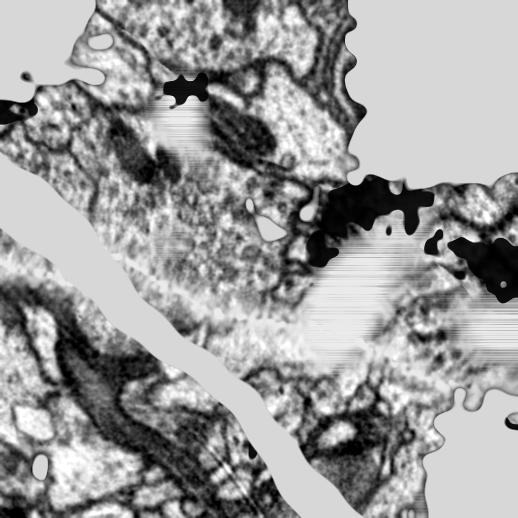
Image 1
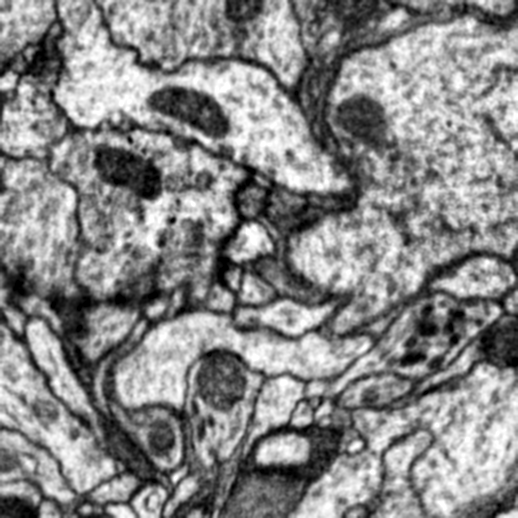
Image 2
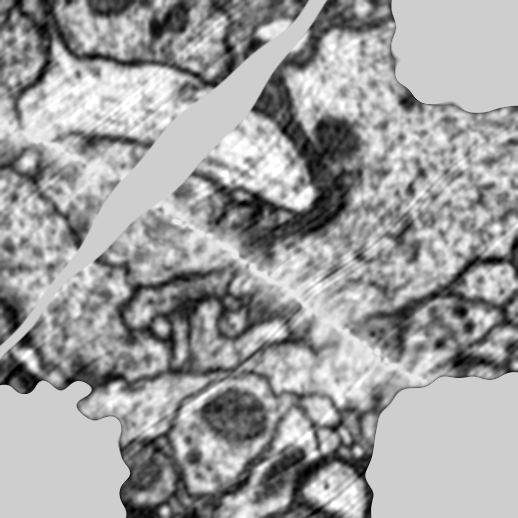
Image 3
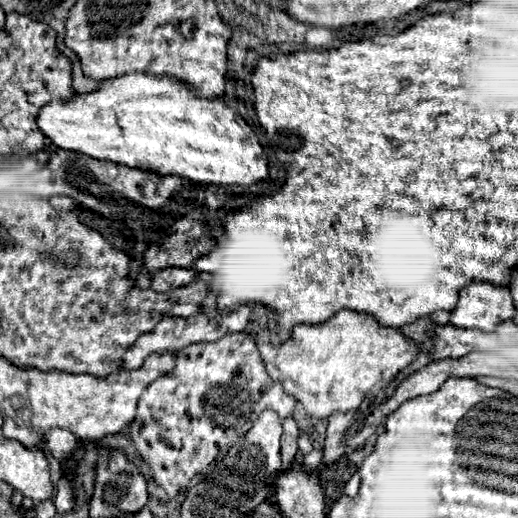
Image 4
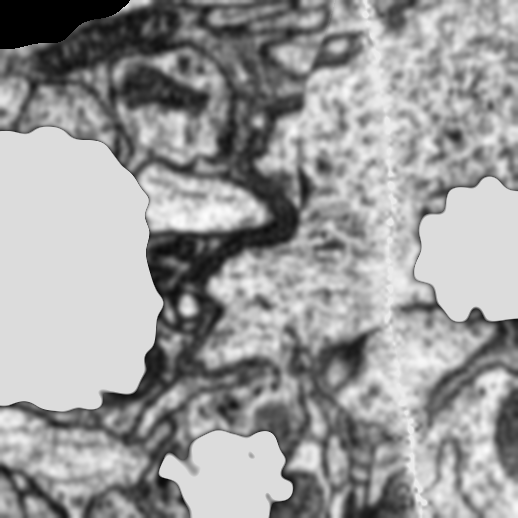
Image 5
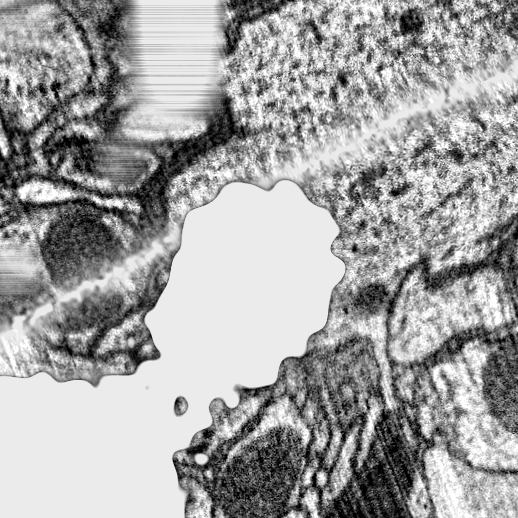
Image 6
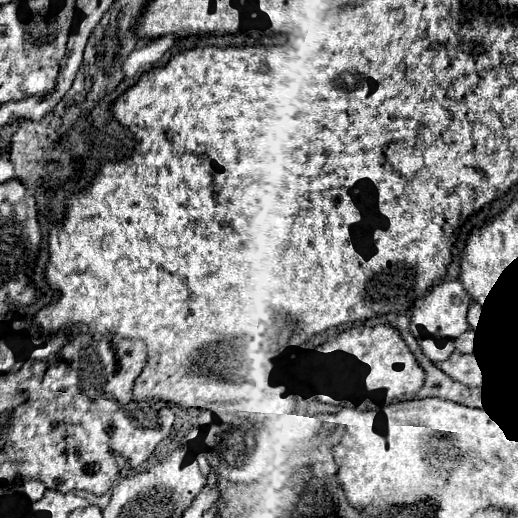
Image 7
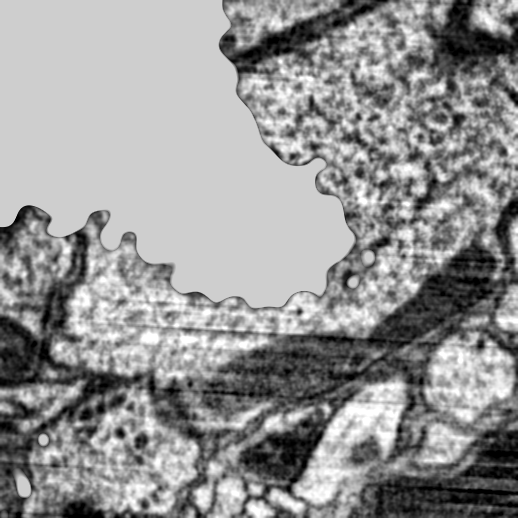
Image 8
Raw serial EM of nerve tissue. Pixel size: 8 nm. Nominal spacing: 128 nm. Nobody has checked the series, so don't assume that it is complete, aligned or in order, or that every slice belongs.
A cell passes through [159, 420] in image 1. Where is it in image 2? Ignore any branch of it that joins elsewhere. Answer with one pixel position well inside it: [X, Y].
[160, 436]

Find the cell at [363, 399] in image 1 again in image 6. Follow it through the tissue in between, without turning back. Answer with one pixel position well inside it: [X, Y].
[313, 412]

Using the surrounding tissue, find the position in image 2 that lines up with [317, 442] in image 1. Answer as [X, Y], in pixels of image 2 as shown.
[261, 445]

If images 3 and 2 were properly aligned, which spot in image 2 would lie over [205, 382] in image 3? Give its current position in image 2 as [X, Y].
[196, 344]

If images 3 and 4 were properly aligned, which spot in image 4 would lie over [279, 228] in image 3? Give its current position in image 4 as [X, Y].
[259, 208]

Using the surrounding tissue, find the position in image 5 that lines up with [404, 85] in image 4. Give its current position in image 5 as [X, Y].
[432, 56]

